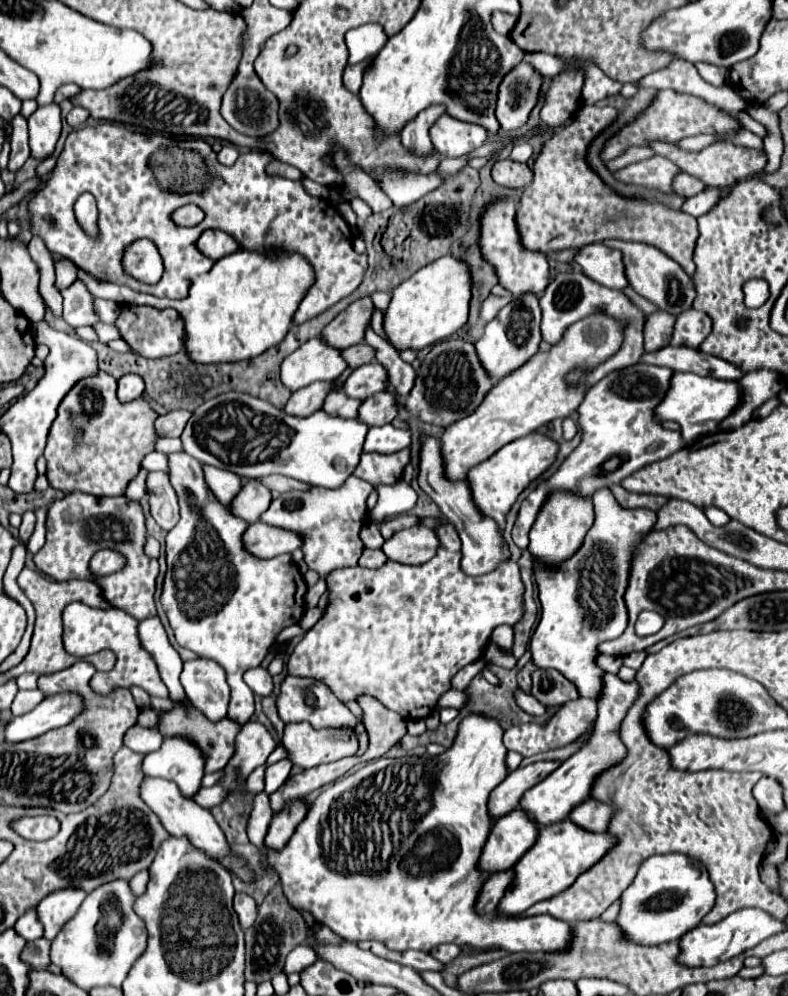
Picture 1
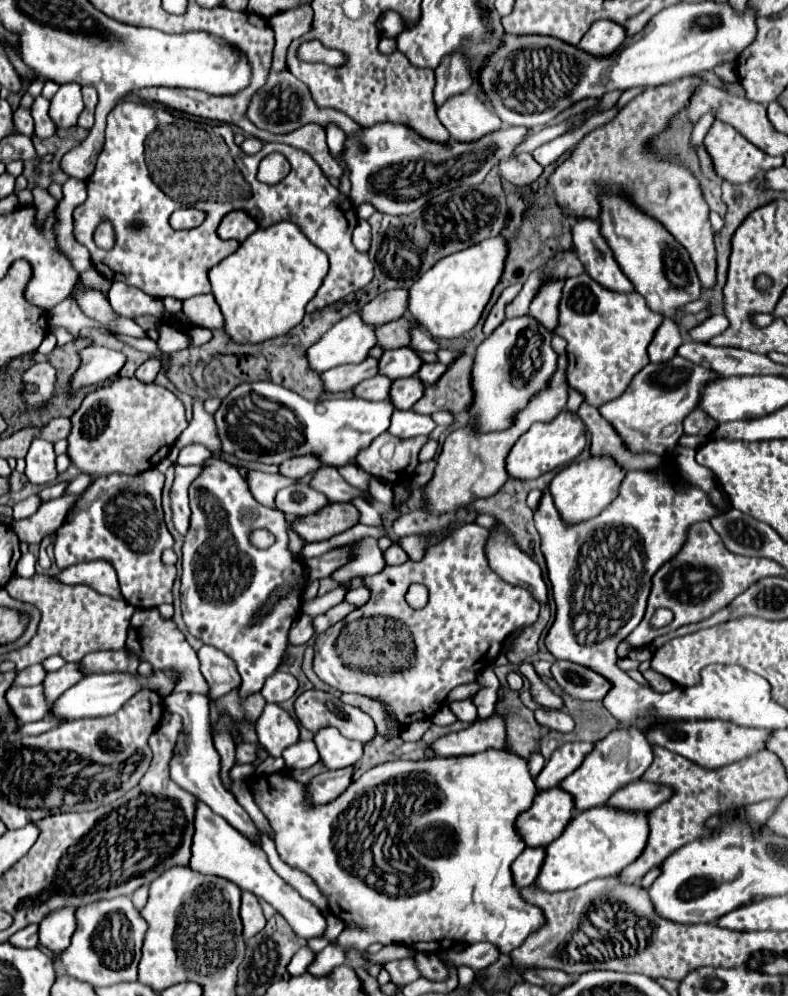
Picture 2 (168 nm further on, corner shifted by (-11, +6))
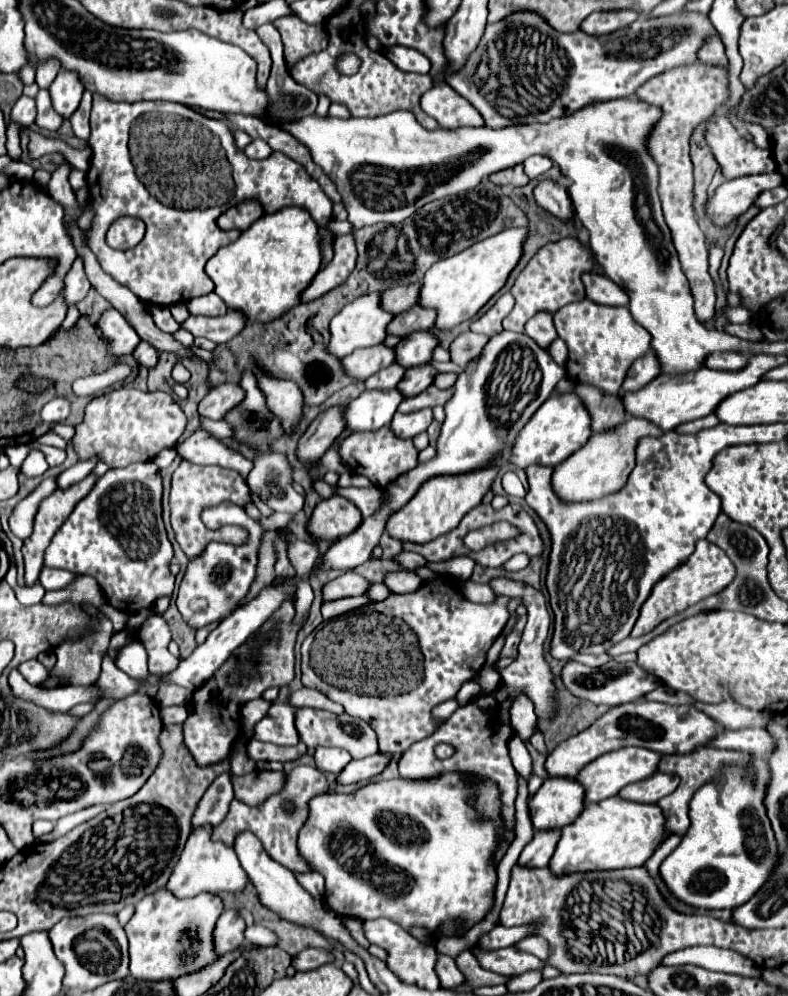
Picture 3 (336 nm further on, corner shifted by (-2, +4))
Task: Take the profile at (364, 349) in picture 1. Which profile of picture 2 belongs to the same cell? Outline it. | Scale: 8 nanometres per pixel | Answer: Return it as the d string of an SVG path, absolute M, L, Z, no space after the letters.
M404 316L400 320L378 326L376 328L376 338L378 338L376 346L380 346L382 350L394 350L394 348L408 346L410 344L410 334L408 334L410 324L412 324L412 318Z

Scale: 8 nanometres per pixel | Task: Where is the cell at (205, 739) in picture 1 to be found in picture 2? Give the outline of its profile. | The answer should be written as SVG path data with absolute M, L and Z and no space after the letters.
M236 742L236 764L250 764L256 758L256 746L246 742Z

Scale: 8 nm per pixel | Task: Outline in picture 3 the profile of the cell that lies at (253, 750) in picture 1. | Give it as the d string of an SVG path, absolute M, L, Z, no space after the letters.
M273 702L269 714L255 726L253 738L279 746L295 746L299 742L299 732L295 728L295 712L297 710L289 704Z

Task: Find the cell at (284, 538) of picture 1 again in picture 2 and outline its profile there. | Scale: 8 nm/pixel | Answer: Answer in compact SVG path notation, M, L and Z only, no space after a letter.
M332 502L316 514L296 518L290 522L290 530L306 542L320 542L358 524L358 516L360 514L352 502Z

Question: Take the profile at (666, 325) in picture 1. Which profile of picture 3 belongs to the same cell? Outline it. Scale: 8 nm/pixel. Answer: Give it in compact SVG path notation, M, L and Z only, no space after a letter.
M649 352L647 356L643 356L631 364L621 390L623 392L641 390L645 386L645 382L651 382L651 378L655 378L655 376L659 376L659 362L657 362L655 354Z

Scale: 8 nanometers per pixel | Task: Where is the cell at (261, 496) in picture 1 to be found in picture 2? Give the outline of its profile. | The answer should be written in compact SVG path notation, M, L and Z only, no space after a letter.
M298 456L292 460L286 460L284 464L280 464L280 476L286 478L302 478L306 474L310 474L312 470L316 470L320 466L320 460L316 456Z

